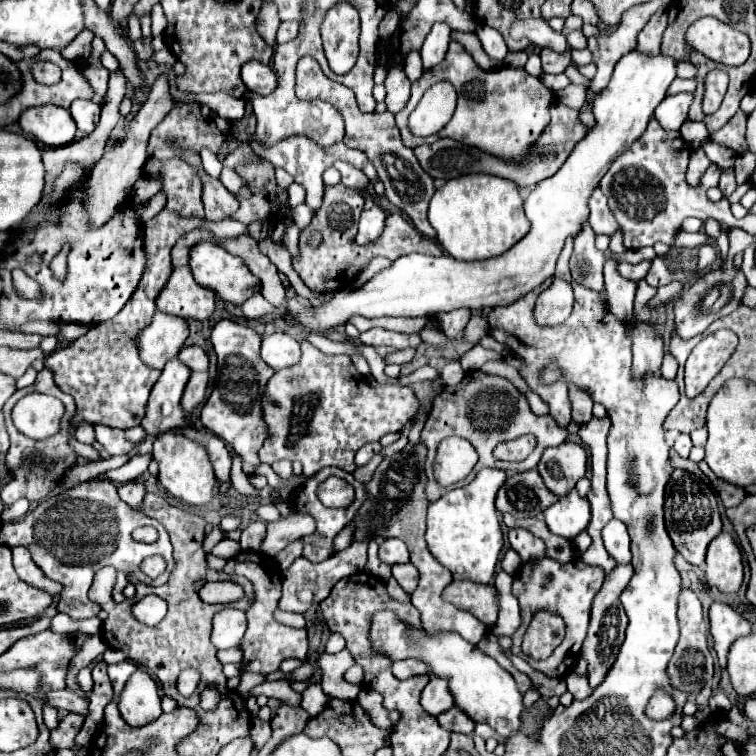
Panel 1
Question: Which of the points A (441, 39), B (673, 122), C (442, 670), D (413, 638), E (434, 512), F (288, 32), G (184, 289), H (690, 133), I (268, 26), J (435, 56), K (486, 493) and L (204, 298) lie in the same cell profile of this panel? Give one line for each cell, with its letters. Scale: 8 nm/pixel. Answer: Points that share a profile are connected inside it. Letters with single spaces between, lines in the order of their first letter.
A J
B
C D
E K
F
G L
H
I

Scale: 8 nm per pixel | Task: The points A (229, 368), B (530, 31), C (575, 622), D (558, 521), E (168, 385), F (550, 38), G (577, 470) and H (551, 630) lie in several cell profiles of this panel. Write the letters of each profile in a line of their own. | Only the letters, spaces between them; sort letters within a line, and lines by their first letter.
A
B F
C
D
E
G
H

